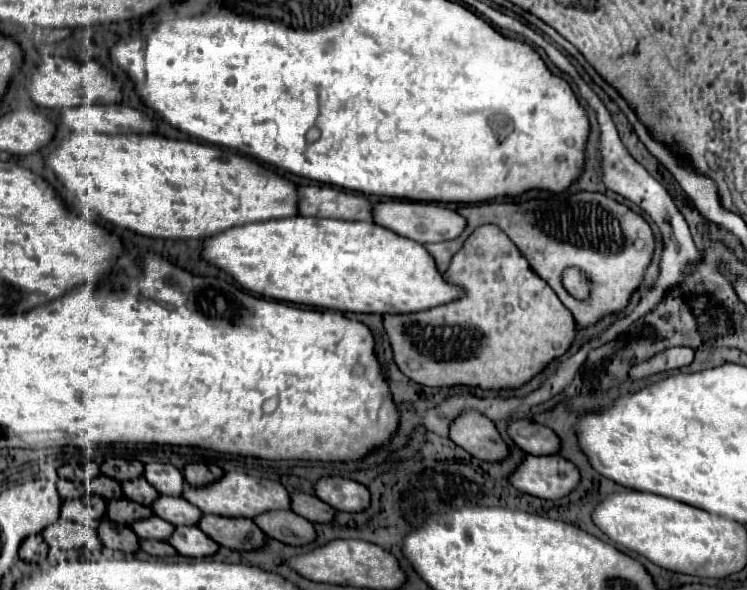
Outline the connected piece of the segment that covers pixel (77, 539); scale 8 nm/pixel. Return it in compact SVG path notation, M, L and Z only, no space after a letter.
M57 521L53 525L47 525L41 531L41 535L47 541L47 545L59 549L75 549L85 545L85 527L73 521L65 521L65 523Z

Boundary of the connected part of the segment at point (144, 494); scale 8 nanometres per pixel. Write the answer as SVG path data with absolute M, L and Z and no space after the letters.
M143 477L123 481L121 487L123 487L123 495L125 495L125 497L129 497L129 499L133 499L133 501L137 501L137 503L143 503L143 505L147 505L147 507L149 507L149 503L153 503L155 497L157 497L155 489L153 489Z

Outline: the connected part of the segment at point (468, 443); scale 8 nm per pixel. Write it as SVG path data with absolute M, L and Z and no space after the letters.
M475 409L461 411L451 419L449 439L483 461L497 461L507 455L507 445L499 437L493 421Z

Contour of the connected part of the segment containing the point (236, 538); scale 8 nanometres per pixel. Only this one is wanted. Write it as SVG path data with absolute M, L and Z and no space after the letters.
M201 515L197 527L215 543L229 549L257 549L265 543L265 533L253 523L253 519L245 517L235 519L221 515Z

